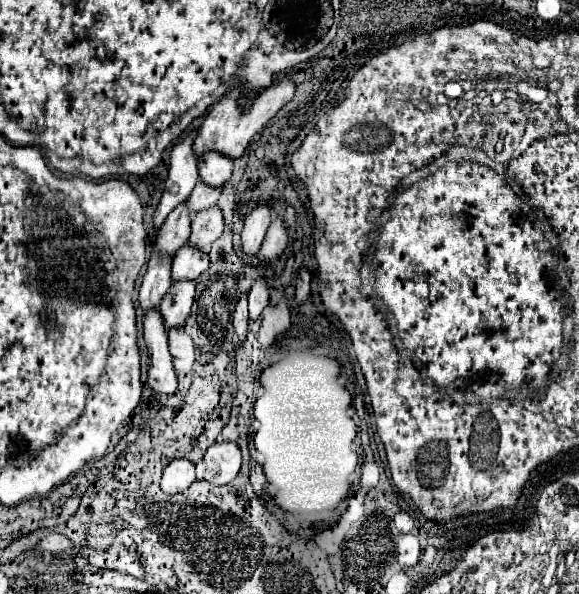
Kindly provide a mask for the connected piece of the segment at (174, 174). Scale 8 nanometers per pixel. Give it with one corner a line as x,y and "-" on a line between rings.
194,131
172,149
164,195
162,195
158,209
154,213
154,227
156,229
158,229
158,225
162,225
166,215
176,205
186,201
186,197
192,193
194,185
198,183
198,169
196,169
196,157
192,153
192,141
194,141

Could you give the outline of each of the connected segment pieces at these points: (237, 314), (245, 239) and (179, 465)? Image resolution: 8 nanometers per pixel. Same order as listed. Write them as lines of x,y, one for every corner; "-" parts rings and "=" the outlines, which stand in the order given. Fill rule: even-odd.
246,295
238,301
236,311
234,311
234,331
236,331
236,339
240,345
244,345
246,335
248,335
248,303
246,303
=
258,203
258,207
248,215
244,221
244,229
240,233
240,251
246,257
254,257
262,245
262,239
268,231
272,217
270,209
264,203
=
174,459
164,469
160,487
162,487
164,493
174,495
174,493
184,493
194,481
196,481
194,463
188,461
188,459

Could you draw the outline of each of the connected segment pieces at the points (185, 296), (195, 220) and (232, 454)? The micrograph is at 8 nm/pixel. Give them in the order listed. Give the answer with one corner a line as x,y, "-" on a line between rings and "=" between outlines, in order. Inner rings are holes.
180,281
178,285
170,287
170,293
162,299
160,313
164,319
166,329
178,329
186,325
186,319
190,317
194,305
194,283
192,281
=
218,205
206,209
206,213
196,213
192,217
192,233
188,245
204,251
222,235
222,229
224,229
224,219
=
232,441
214,443
204,455
204,479
212,485
228,485
240,471
240,449

